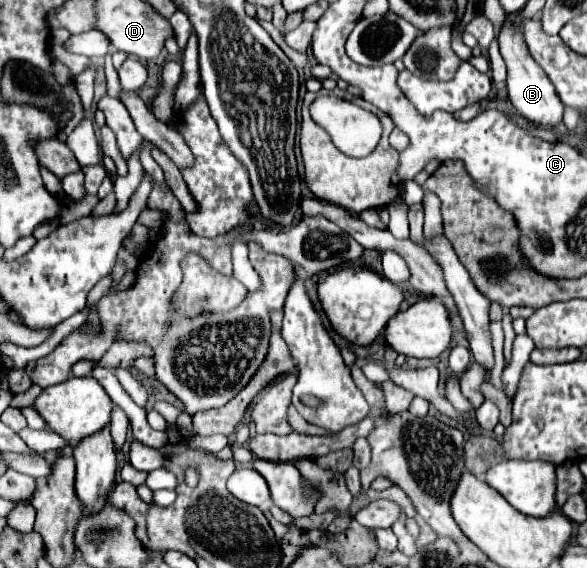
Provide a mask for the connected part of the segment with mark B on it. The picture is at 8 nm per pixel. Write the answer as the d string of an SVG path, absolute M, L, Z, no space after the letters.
M505 23L499 33L499 47L501 47L501 55L507 63L507 91L509 91L509 101L515 107L515 111L519 115L523 115L527 121L533 121L539 125L549 125L549 127L559 125L563 121L565 105L561 103L559 95L555 93L555 87L549 81L549 77L533 61L527 47L523 45L523 33L519 29L515 29L513 25Z

